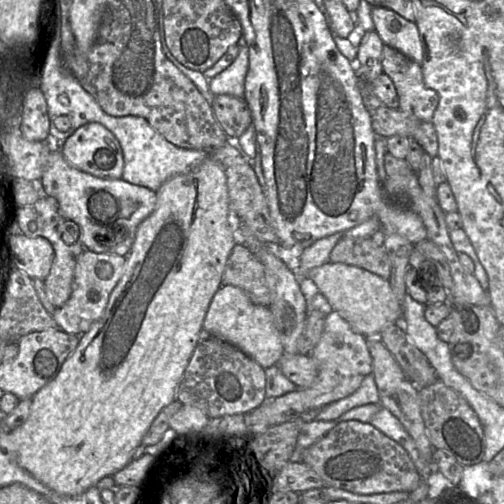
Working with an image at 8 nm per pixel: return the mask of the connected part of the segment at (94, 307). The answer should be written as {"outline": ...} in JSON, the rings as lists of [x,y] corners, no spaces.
{"outline":[[[83,251],[77,258],[72,293],[61,307],[55,309],[52,315],[58,328],[75,335],[86,332],[102,316],[111,292],[123,275],[125,263],[125,256]]]}

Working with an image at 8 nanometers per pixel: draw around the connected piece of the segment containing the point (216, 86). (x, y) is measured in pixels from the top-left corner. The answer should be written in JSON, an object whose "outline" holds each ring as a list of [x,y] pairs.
{"outline":[[[248,46],[240,48],[235,61],[224,71],[217,74],[209,82],[211,93],[216,95],[227,94],[244,98],[245,78],[249,68]]]}

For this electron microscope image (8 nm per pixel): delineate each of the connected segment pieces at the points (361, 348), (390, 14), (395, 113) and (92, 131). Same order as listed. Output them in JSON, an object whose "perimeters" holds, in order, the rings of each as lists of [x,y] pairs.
{"perimeters":[[[[332,311],[325,317],[321,338],[310,355],[317,364],[318,374],[310,387],[299,388],[305,390],[305,406],[307,410],[321,409],[351,395],[360,387],[363,379],[372,373],[372,357],[368,348],[368,339],[355,332],[337,311]]],[[[372,7],[371,16],[375,31],[383,44],[396,49],[412,61],[422,64],[423,47],[415,22],[383,7]]],[[[356,71],[363,103],[372,120],[376,137],[407,136],[431,157],[438,155],[438,140],[432,121],[424,122],[400,109],[386,107],[371,91],[370,84]]],[[[100,123],[79,127],[62,144],[66,161],[80,171],[102,179],[120,179],[124,169],[121,146],[113,133]]]]}

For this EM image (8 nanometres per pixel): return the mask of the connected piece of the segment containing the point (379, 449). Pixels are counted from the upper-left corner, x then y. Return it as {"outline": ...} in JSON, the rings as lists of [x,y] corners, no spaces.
{"outline":[[[358,420],[341,422],[313,445],[304,449],[302,462],[308,464],[324,481],[325,486],[355,494],[412,492],[420,475],[407,451],[371,423]]]}

